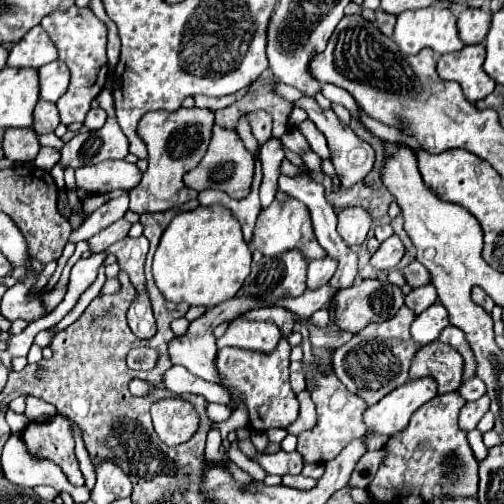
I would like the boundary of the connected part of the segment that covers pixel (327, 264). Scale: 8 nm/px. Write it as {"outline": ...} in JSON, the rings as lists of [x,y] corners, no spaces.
{"outline":[[[324,258],[324,260],[316,260],[316,262],[310,262],[308,264],[308,288],[310,290],[316,290],[324,284],[328,284],[328,280],[332,278],[332,274],[336,272],[336,262],[330,258]]]}

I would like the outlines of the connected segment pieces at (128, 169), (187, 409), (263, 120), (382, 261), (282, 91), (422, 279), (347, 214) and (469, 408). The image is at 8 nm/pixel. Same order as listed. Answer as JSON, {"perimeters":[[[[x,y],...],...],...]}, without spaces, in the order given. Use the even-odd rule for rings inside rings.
{"perimeters":[[[[106,160],[94,166],[84,166],[76,170],[76,184],[78,188],[86,190],[88,194],[106,194],[116,188],[130,190],[142,178],[142,172],[136,164],[128,164],[124,160]]],[[[182,398],[156,402],[152,406],[152,422],[156,422],[156,434],[168,446],[186,442],[198,428],[194,406]]],[[[250,112],[250,114],[246,114],[246,118],[248,118],[250,130],[252,130],[254,138],[258,140],[258,144],[262,146],[264,142],[268,142],[270,128],[272,128],[270,114],[266,114],[266,112]]],[[[390,236],[370,256],[370,266],[376,268],[376,270],[390,270],[390,268],[394,268],[400,262],[402,256],[404,256],[404,244],[402,244],[402,240],[398,236]]],[[[274,80],[274,92],[278,92],[282,98],[288,98],[290,102],[294,102],[298,96],[302,96],[296,88],[292,88],[292,86],[286,86],[286,84],[282,84],[282,82],[278,82],[278,80]]],[[[414,260],[412,264],[408,264],[402,272],[404,272],[404,276],[406,276],[406,282],[408,282],[412,288],[430,284],[430,274],[428,274],[428,270],[426,270],[420,262],[416,262],[416,260]]],[[[344,208],[338,214],[338,234],[348,246],[358,246],[366,240],[370,230],[370,216],[362,208]]],[[[482,396],[480,400],[476,402],[466,402],[460,410],[460,418],[458,418],[458,426],[460,430],[468,432],[468,430],[474,430],[476,424],[480,422],[480,418],[488,412],[488,406],[490,406],[490,398],[488,396]]]]}

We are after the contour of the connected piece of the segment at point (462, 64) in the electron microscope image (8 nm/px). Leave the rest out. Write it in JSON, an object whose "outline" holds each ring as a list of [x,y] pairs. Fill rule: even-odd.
{"outline":[[[476,44],[464,46],[460,52],[446,54],[438,60],[438,74],[446,80],[456,80],[472,104],[494,90],[494,80],[482,70],[484,54],[484,44]]]}

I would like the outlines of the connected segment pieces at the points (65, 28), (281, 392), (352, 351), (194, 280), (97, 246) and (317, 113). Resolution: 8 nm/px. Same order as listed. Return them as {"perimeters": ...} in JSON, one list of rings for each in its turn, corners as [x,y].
{"perimeters":[[[[72,6],[70,10],[52,12],[42,20],[42,28],[50,34],[50,40],[58,48],[58,60],[64,60],[70,70],[70,86],[66,94],[56,102],[62,124],[84,122],[86,112],[90,110],[90,102],[104,88],[108,74],[108,58],[106,58],[106,24],[94,16],[90,8]]],[[[280,340],[272,354],[260,354],[240,348],[222,348],[216,354],[216,370],[220,376],[220,386],[232,396],[232,404],[244,404],[250,416],[250,430],[266,432],[270,428],[288,428],[298,418],[298,400],[288,382],[290,366],[290,344]]],[[[402,306],[394,318],[380,324],[368,324],[334,352],[332,364],[334,364],[336,376],[350,392],[362,396],[368,402],[368,406],[376,404],[394,388],[406,384],[410,360],[414,358],[418,350],[418,344],[412,340],[408,332],[414,316],[416,314],[412,310]]],[[[198,206],[172,218],[154,254],[152,272],[158,290],[170,302],[212,308],[236,296],[250,274],[252,252],[242,238],[240,224],[224,206]]],[[[122,218],[122,222],[114,222],[110,224],[108,228],[100,230],[96,236],[92,236],[88,242],[90,242],[90,250],[92,252],[100,252],[100,250],[106,250],[108,246],[112,246],[114,242],[118,242],[120,238],[128,236],[128,230],[130,230],[130,222],[126,222]]],[[[300,98],[300,100],[294,102],[294,106],[306,110],[308,118],[326,134],[328,148],[332,152],[332,164],[334,164],[334,168],[338,172],[338,178],[340,178],[342,186],[344,188],[350,188],[356,182],[360,182],[362,178],[366,178],[366,174],[372,170],[372,164],[374,164],[374,150],[372,150],[372,146],[368,142],[360,140],[348,126],[342,126],[340,120],[336,118],[336,114],[332,110],[322,110],[316,104],[316,100],[312,100],[312,98]]]]}

